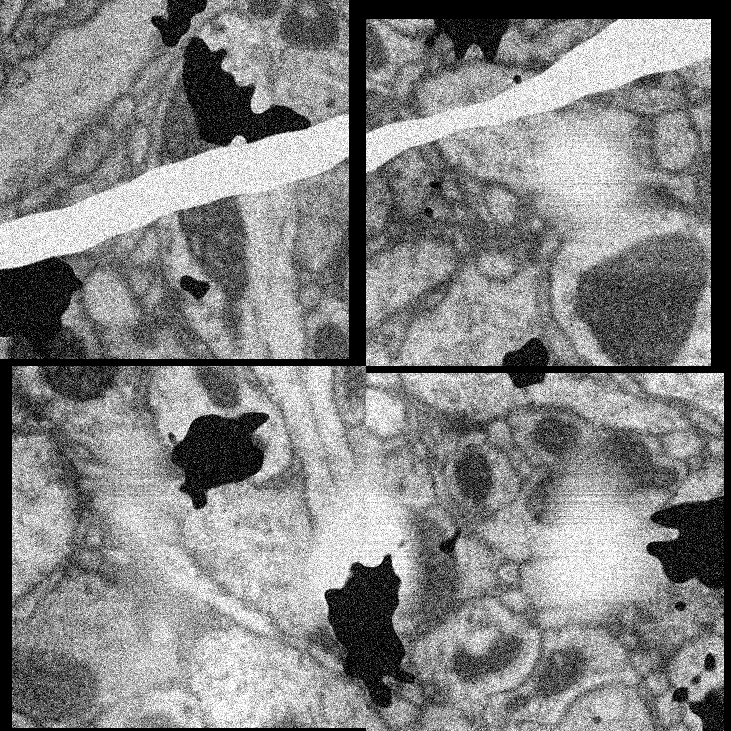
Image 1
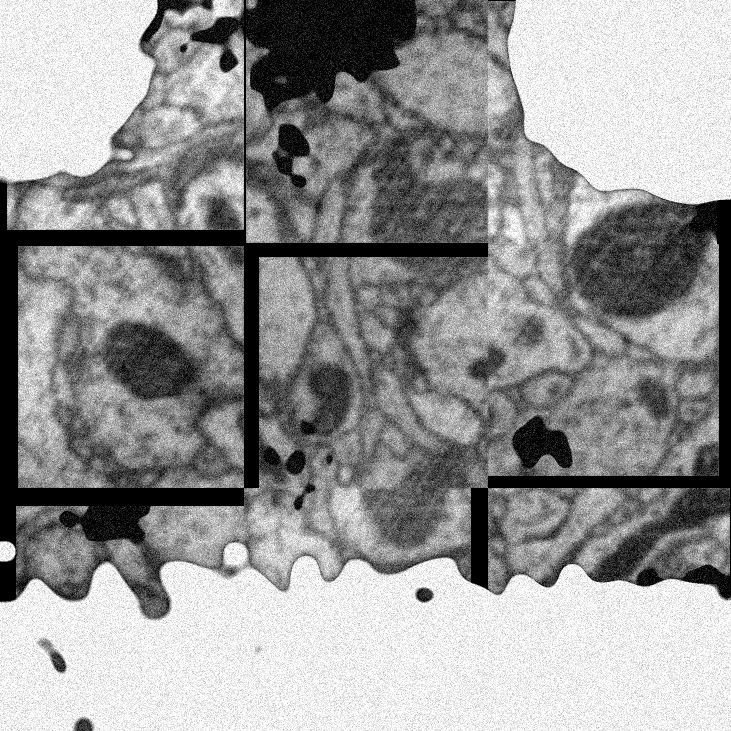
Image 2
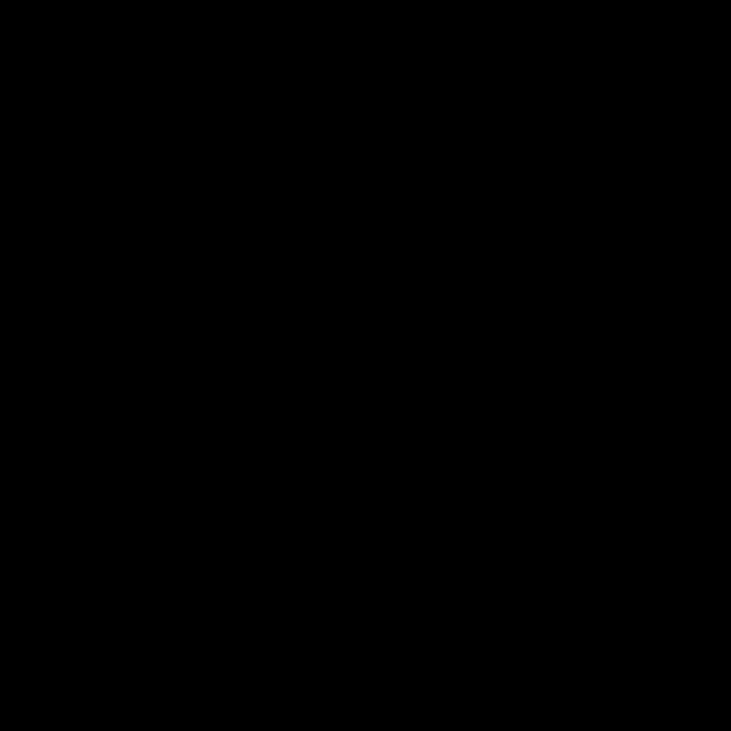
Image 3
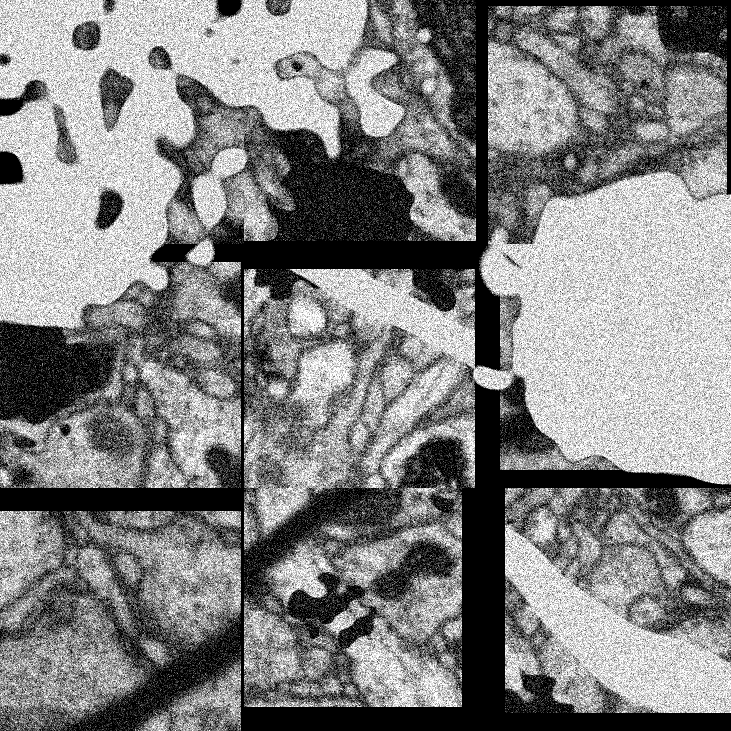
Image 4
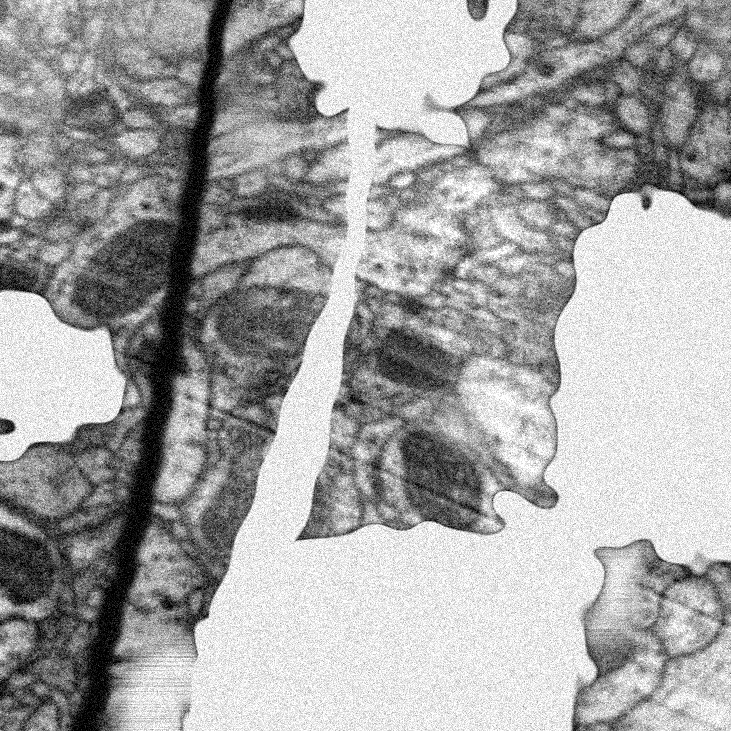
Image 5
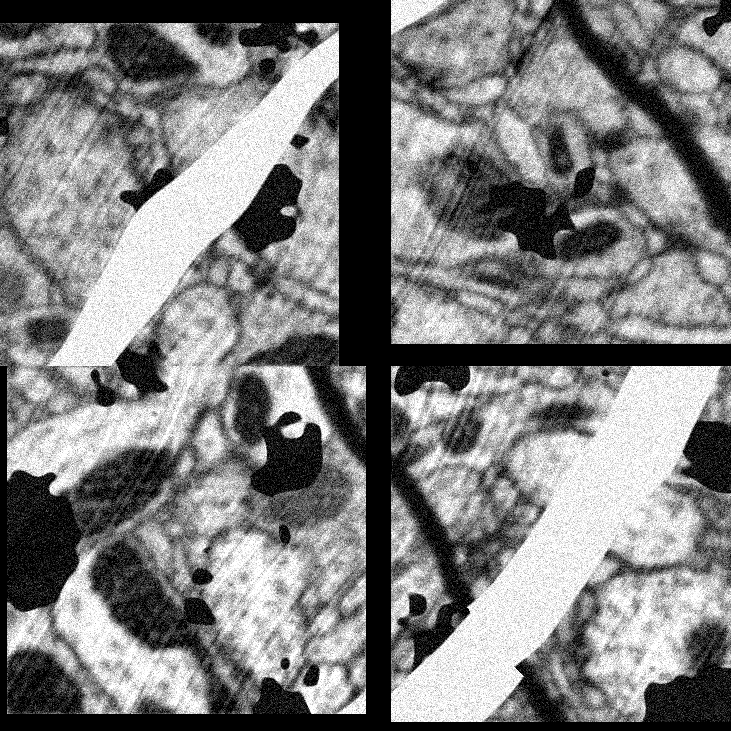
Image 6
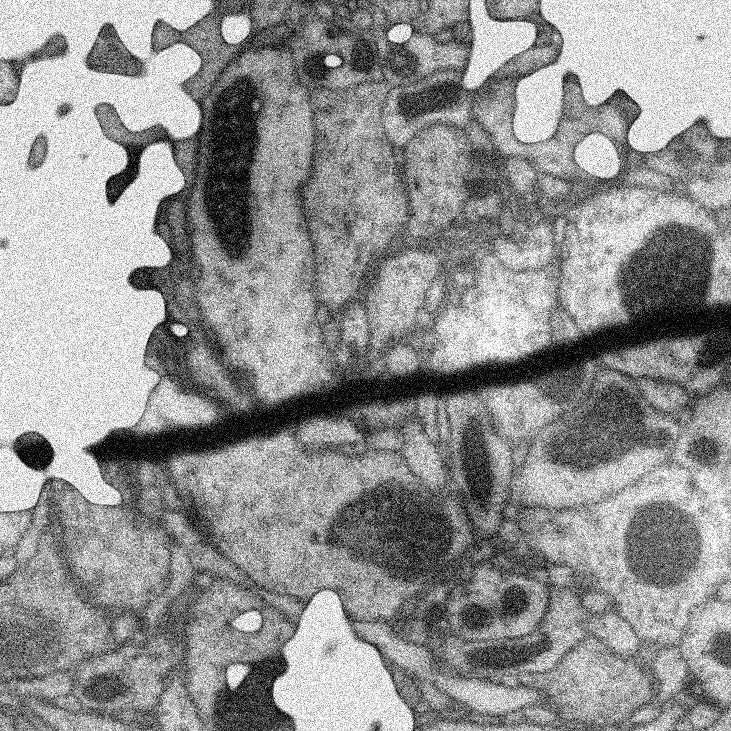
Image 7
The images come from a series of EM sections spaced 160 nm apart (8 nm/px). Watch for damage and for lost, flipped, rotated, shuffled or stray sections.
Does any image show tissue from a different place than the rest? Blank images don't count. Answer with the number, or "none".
5

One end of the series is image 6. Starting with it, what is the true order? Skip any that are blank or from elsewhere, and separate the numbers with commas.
6, 7, 1, 4, 2

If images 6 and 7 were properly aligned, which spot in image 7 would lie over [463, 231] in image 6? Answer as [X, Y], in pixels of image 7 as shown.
[391, 586]

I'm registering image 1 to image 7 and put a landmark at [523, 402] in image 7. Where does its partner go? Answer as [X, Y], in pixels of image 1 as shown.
[530, 463]

